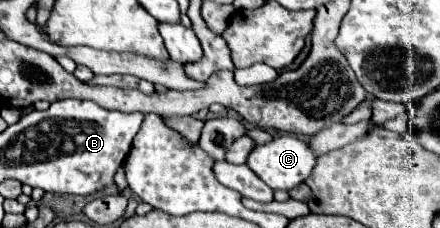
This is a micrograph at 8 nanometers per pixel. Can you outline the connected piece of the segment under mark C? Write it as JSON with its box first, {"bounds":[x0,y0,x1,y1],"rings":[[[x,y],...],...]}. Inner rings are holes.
{"bounds":[247,135,315,191],"rings":[[[279,135],[273,137],[269,143],[255,145],[247,157],[247,167],[251,167],[251,171],[257,173],[271,189],[291,191],[293,187],[303,183],[305,177],[309,177],[315,167],[315,155],[313,151],[309,151],[309,145],[295,135]]]}

